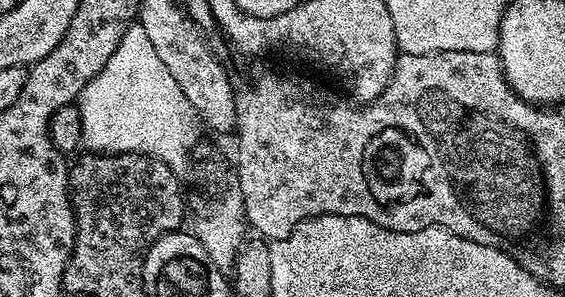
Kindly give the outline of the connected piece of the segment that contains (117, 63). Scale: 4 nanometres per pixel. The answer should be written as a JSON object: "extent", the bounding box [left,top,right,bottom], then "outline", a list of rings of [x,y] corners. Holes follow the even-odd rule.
{"extent":[78,25,184,154],"outline":[[[128,25],[121,44],[117,44],[117,52],[109,56],[109,64],[85,84],[78,96],[83,146],[88,151],[99,146],[96,154],[144,154],[146,150],[155,150],[155,146],[163,146],[167,130],[179,130],[179,126],[167,126],[171,118],[163,118],[163,114],[171,114],[171,106],[183,110],[184,100],[179,98],[181,88],[175,90],[177,80],[171,82],[173,78],[167,78],[168,74],[169,68],[161,64],[149,36],[145,36],[145,28]],[[147,126],[163,126],[163,130],[147,130]]]}

